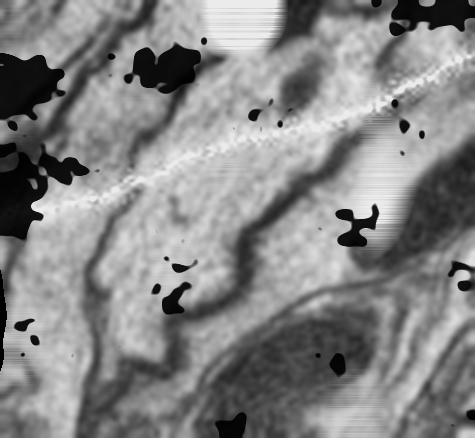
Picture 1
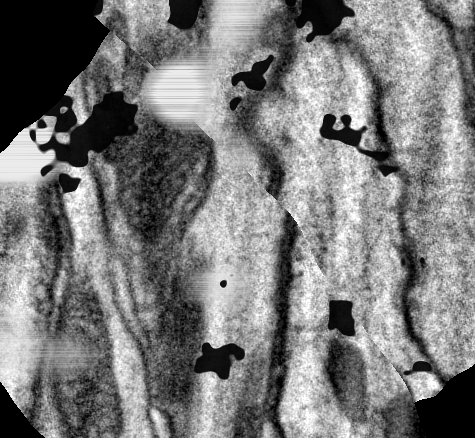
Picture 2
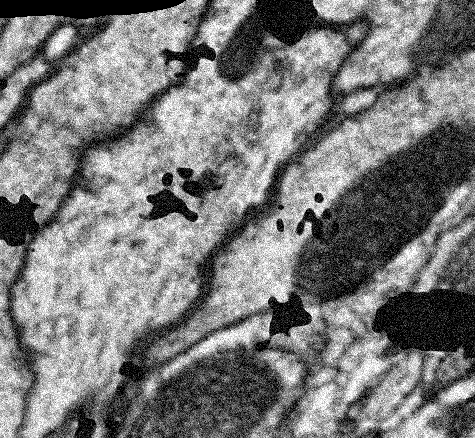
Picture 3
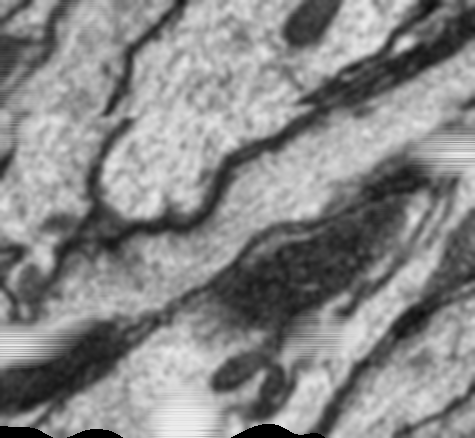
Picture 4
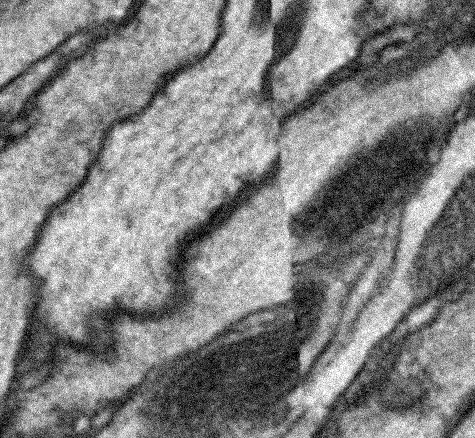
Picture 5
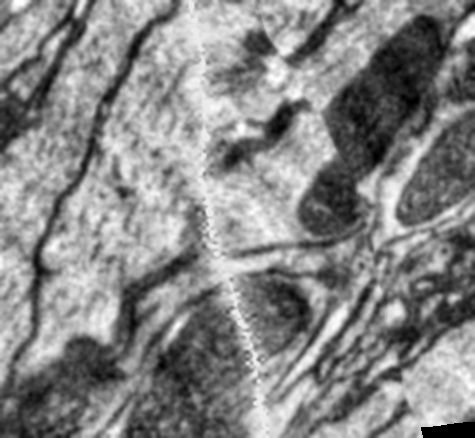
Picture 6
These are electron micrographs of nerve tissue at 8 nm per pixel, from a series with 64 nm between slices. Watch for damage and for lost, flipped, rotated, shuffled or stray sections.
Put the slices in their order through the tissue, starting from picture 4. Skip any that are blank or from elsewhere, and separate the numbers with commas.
4, 2, 5, 1, 6, 3

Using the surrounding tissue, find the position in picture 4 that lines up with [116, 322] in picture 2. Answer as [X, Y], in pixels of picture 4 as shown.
[451, 222]

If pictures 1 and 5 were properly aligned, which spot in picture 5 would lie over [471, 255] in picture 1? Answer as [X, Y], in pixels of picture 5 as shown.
[415, 229]

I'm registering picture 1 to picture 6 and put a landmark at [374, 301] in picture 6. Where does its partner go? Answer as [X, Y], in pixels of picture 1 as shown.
[438, 346]

